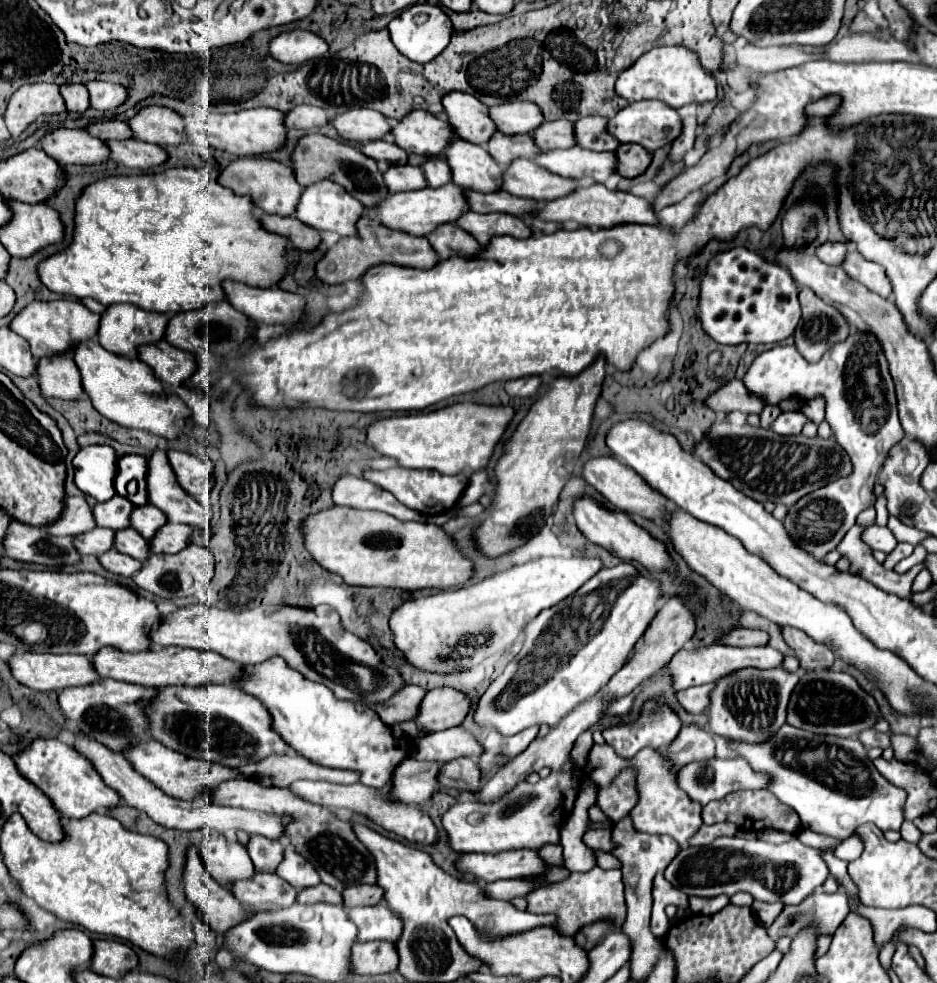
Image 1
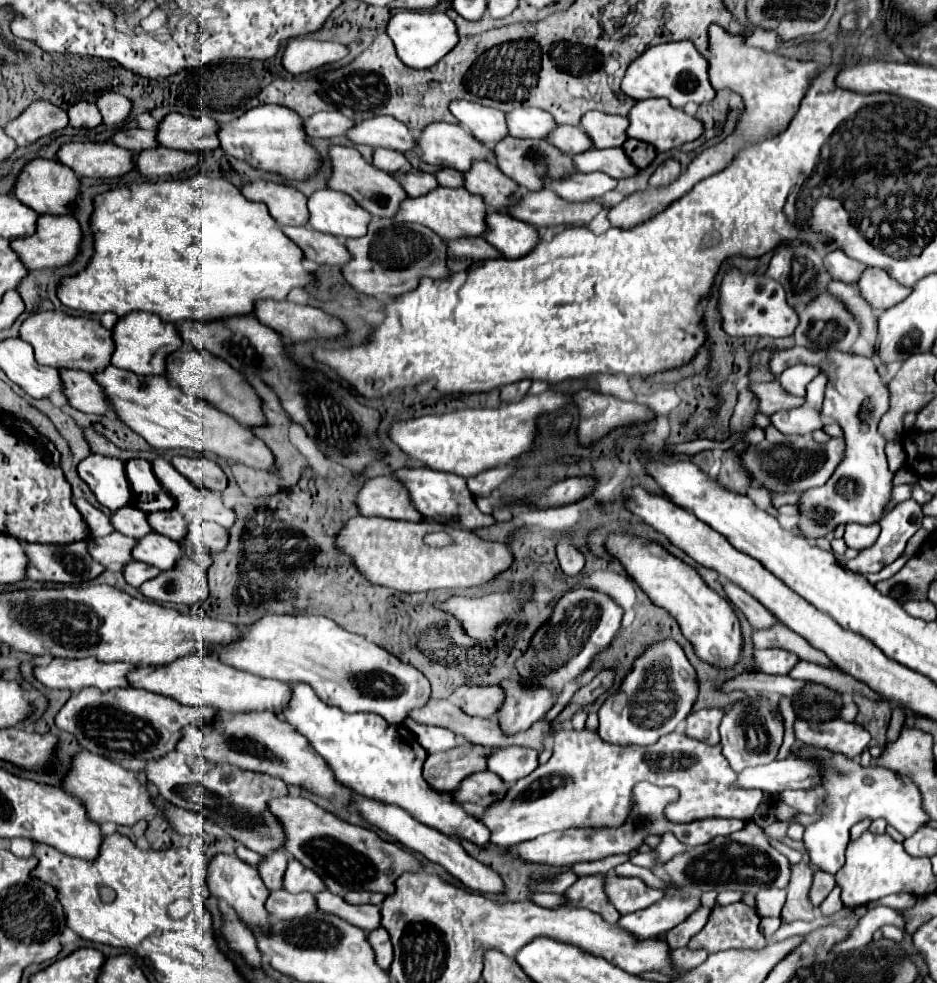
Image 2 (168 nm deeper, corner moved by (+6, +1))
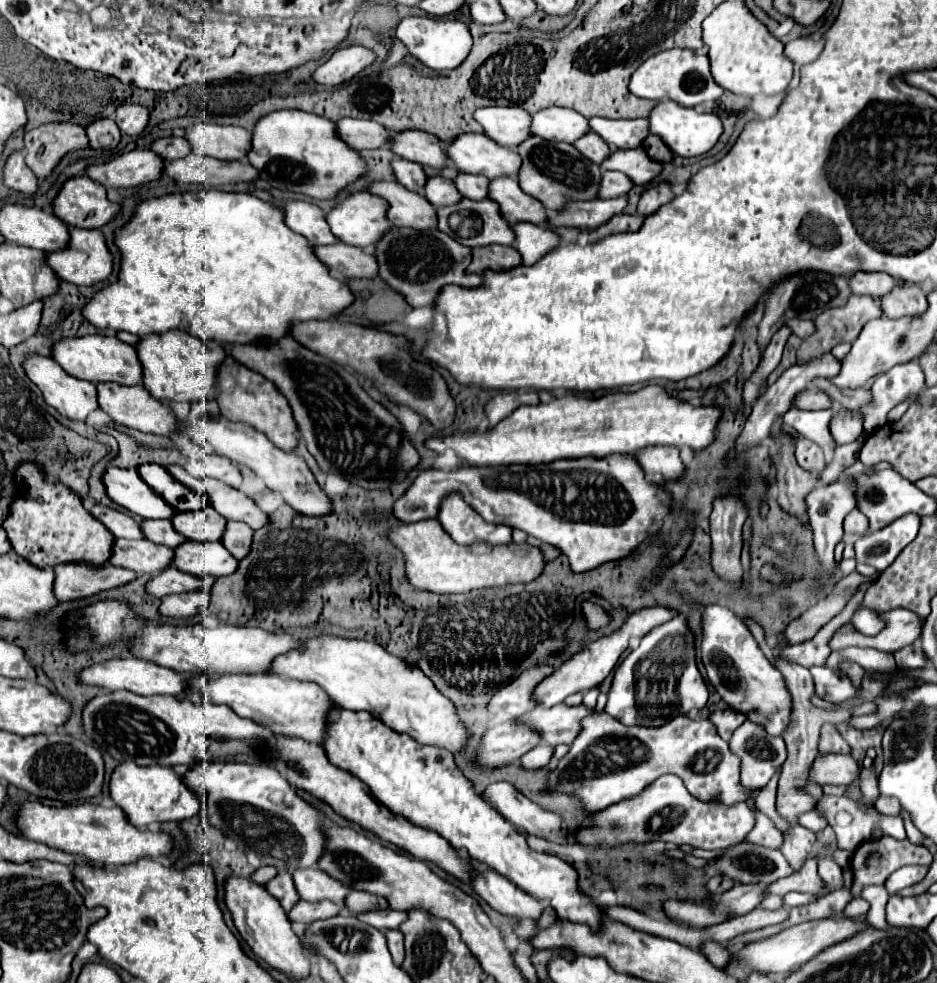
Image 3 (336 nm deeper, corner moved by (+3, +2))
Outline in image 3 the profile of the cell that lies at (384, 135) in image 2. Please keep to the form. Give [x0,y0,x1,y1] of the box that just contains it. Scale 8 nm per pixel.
[392,132,448,170]

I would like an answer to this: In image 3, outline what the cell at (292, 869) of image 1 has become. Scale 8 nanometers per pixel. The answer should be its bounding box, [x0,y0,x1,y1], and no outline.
[294,868,350,904]

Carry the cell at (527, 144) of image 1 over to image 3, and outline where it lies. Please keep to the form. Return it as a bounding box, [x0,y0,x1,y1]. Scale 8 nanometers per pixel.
[516,136,602,212]

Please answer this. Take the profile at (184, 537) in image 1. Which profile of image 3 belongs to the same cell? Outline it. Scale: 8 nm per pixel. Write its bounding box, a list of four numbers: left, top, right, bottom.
[224,522,254,560]

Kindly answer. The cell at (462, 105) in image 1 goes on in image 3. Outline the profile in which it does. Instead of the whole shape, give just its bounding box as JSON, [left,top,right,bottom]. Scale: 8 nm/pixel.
[474,106,532,148]

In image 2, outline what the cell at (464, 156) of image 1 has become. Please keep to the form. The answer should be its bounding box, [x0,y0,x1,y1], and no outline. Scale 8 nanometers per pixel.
[463,159,521,211]

